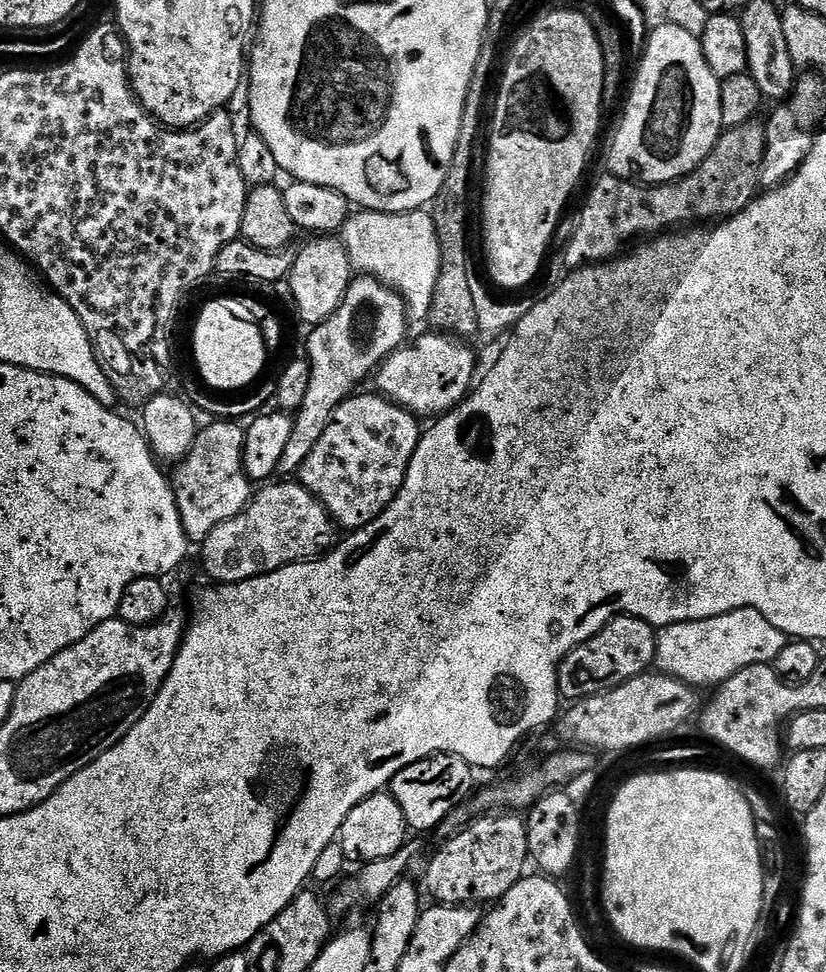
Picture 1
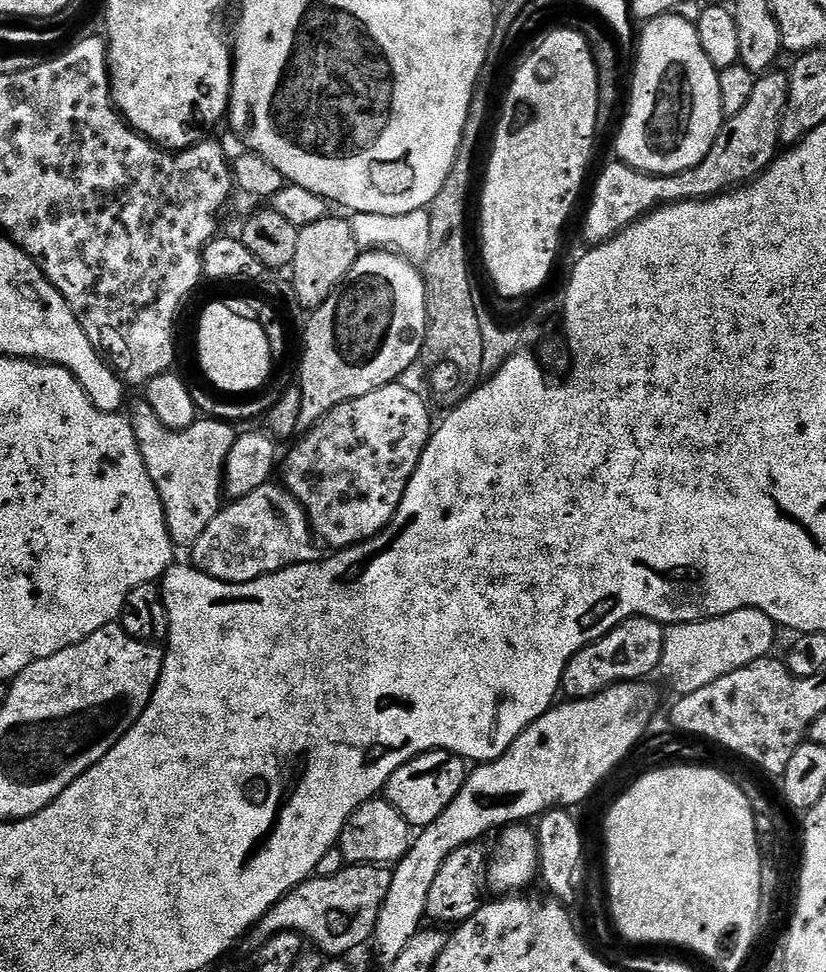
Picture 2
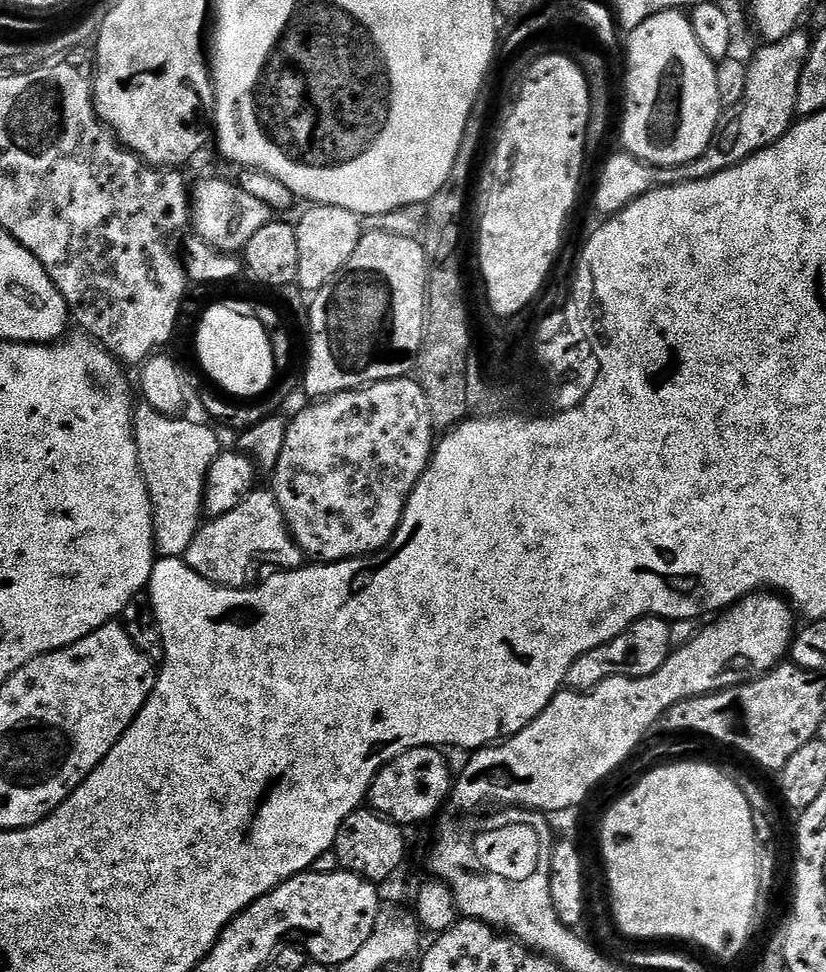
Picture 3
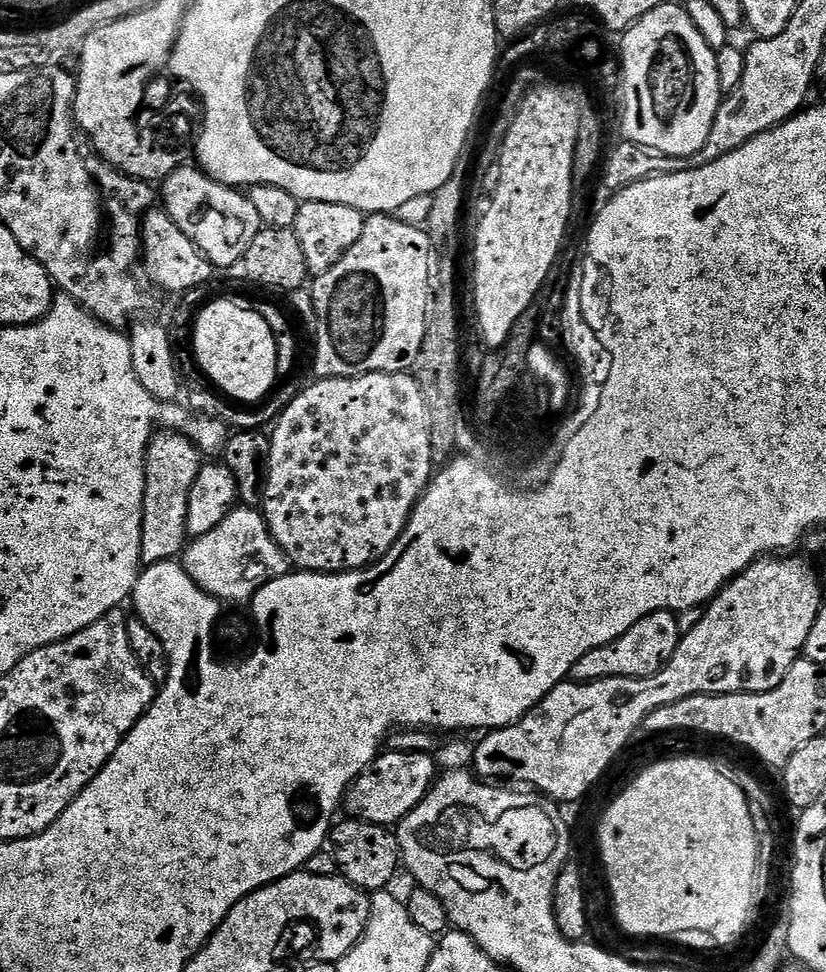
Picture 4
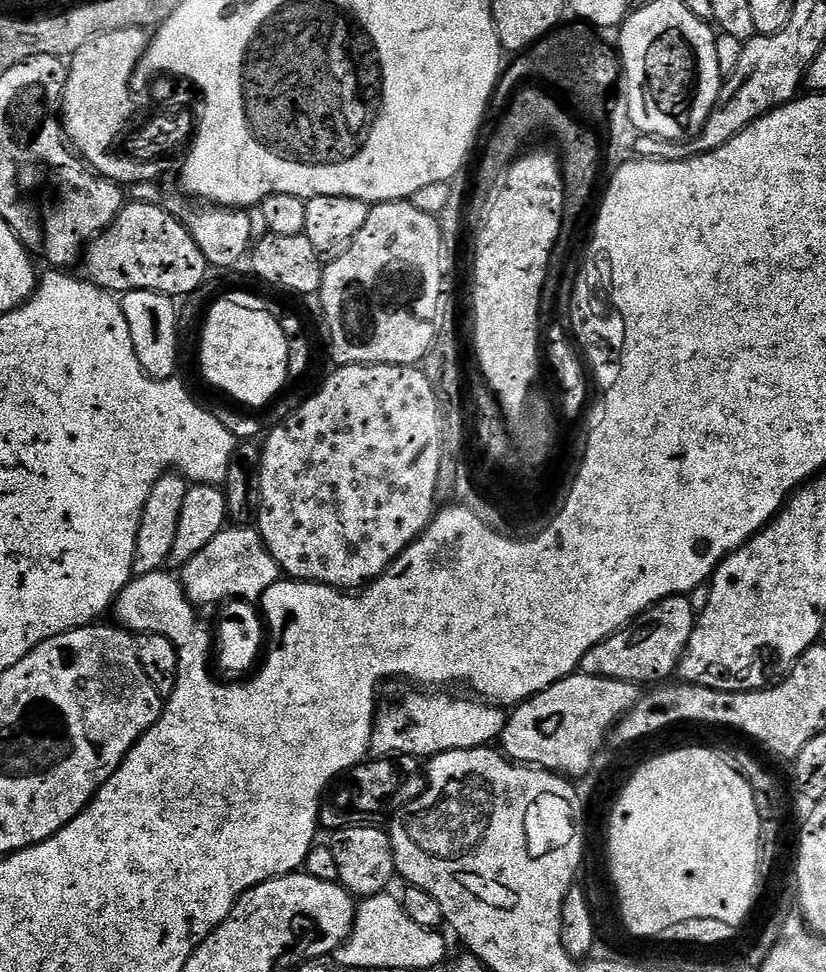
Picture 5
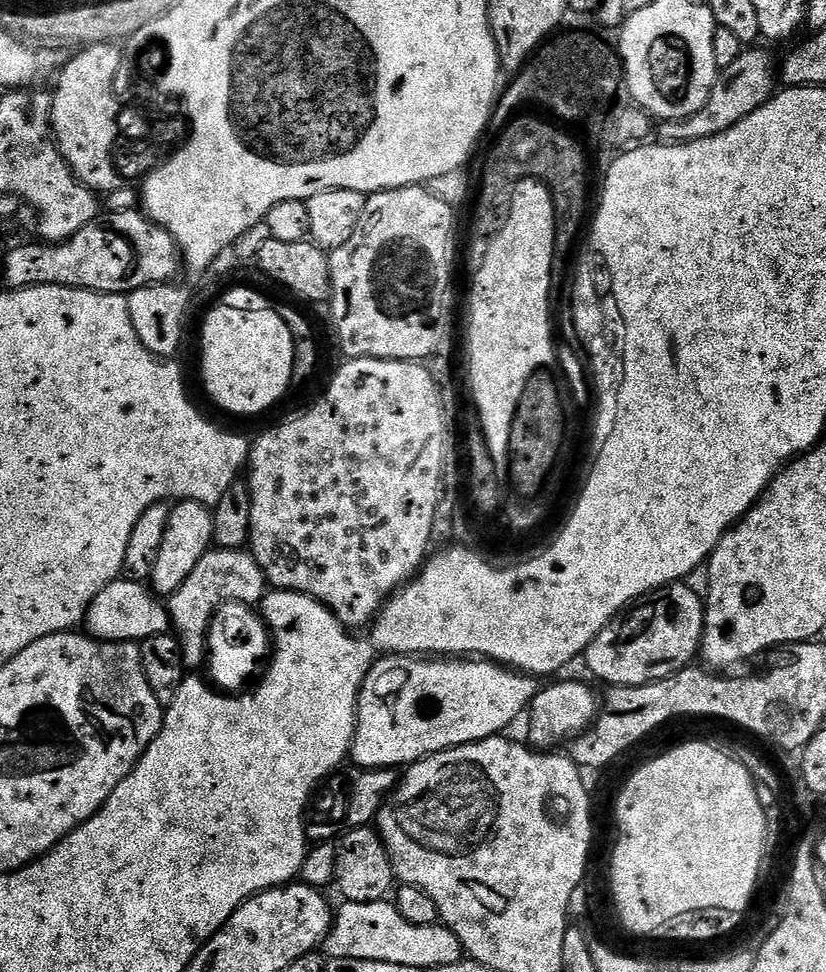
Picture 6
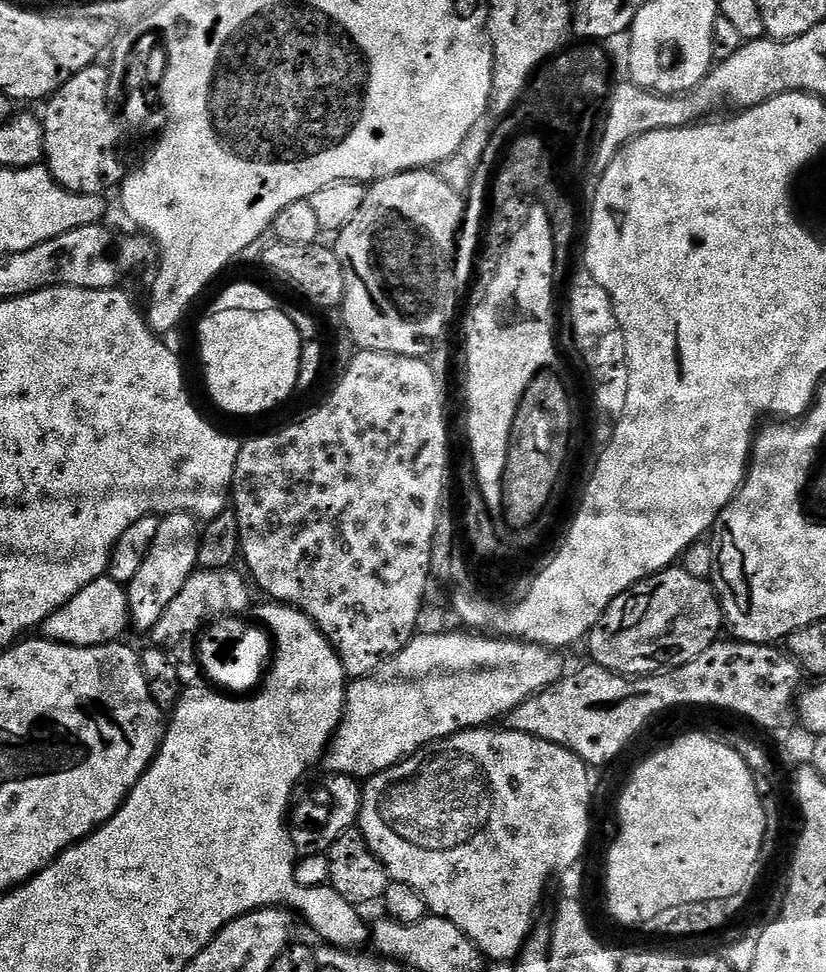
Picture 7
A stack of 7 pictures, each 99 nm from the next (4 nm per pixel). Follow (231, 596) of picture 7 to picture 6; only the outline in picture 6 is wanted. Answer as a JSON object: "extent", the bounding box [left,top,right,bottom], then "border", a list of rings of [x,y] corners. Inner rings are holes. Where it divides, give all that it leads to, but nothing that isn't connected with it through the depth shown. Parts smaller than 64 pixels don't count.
{"extent":[166,547,266,657],"border":[[[213,547],[202,558],[198,558],[198,566],[190,573],[190,578],[178,586],[173,596],[167,597],[166,607],[171,627],[178,637],[181,648],[189,657],[205,651],[208,639],[208,628],[212,616],[226,603],[242,603],[256,606],[266,595],[264,571],[252,557],[251,551],[244,548]]]}

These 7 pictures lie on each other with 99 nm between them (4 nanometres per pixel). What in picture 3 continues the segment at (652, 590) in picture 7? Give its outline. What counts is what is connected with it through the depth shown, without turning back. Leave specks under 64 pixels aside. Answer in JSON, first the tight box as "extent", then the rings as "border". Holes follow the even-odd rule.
{"extent":[564,616,674,692],"border":[[[643,616],[635,620],[622,634],[618,634],[610,643],[598,646],[594,650],[586,650],[566,670],[564,688],[570,692],[589,692],[594,690],[606,678],[625,676],[626,678],[646,678],[654,674],[666,662],[666,658],[674,650],[671,640],[669,621],[659,616]]]}

